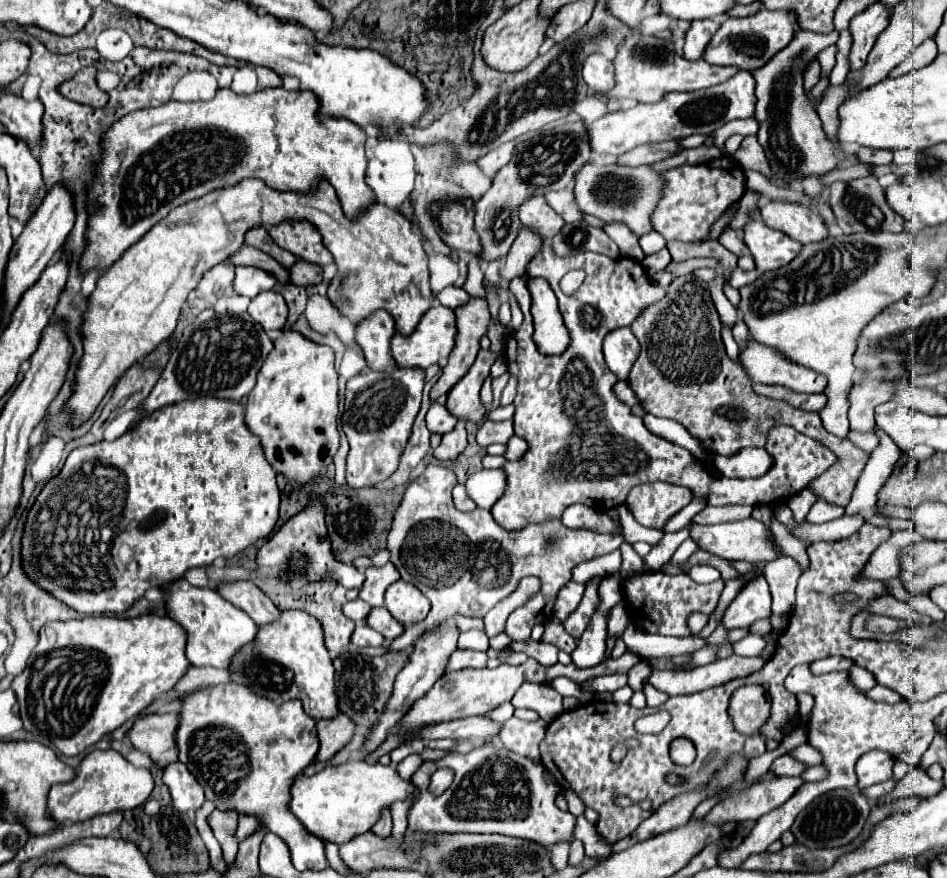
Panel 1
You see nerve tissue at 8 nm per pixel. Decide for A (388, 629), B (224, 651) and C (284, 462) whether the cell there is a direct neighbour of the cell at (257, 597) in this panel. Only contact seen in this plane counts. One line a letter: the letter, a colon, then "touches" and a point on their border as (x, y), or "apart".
A: apart
B: touches (237, 607)
C: apart

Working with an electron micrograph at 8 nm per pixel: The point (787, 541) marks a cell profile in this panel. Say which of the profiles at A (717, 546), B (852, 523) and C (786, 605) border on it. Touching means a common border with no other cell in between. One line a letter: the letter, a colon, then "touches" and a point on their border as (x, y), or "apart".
A: touches (777, 547)
B: touches (796, 537)
C: touches (793, 558)

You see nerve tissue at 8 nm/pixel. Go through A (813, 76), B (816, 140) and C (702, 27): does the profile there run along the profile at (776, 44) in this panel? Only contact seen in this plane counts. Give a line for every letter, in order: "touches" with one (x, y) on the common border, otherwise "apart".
A: apart
B: touches (776, 53)
C: touches (711, 38)

